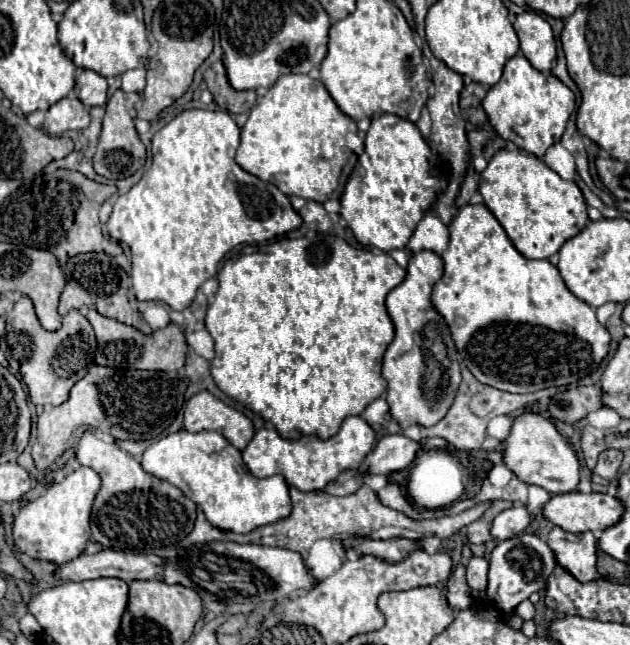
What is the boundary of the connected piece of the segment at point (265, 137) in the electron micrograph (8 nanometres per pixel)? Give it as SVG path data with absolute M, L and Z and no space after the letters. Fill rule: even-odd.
M287 74L287 76L281 76L269 88L269 92L259 100L259 104L249 112L249 120L241 130L241 146L237 148L235 160L243 170L247 170L249 174L255 174L265 182L275 184L287 196L325 202L327 198L341 196L343 192L339 182L341 172L353 152L355 156L363 152L363 142L365 142L365 132L357 128L357 122L353 118L345 116L339 110L339 106L323 86L323 82L311 80L305 74Z

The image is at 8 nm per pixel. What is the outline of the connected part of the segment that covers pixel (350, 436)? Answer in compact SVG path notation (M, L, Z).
M349 416L343 420L341 430L329 438L321 440L317 436L301 436L299 440L287 440L277 434L273 428L263 428L255 432L253 440L243 450L243 462L247 470L257 478L283 476L289 486L301 492L321 492L331 480L335 480L343 470L359 468L365 456L375 446L373 428L359 416Z

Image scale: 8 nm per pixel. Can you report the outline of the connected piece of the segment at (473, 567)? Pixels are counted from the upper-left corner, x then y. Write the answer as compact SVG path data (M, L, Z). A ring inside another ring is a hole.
M473 556L467 564L467 586L477 592L485 592L487 588L487 572L489 572L489 562L485 558Z

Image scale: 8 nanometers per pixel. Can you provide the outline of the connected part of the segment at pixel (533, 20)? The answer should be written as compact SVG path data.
M521 12L513 26L525 58L533 68L547 74L555 64L555 38L549 22L537 12Z

